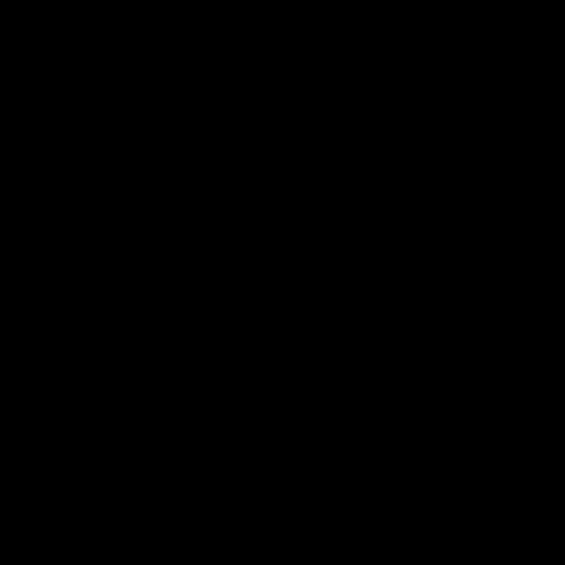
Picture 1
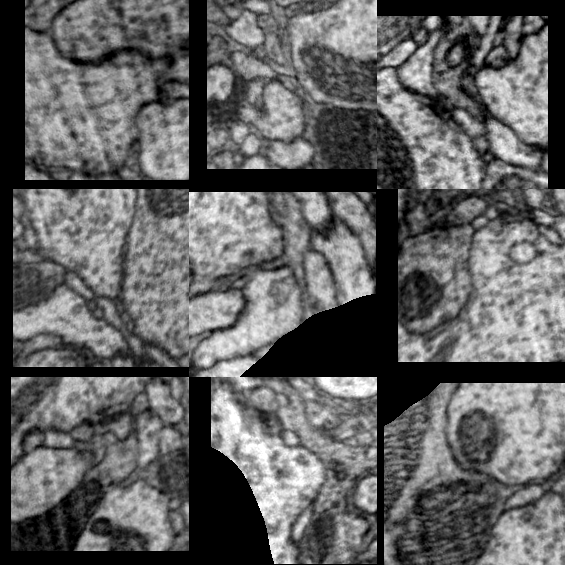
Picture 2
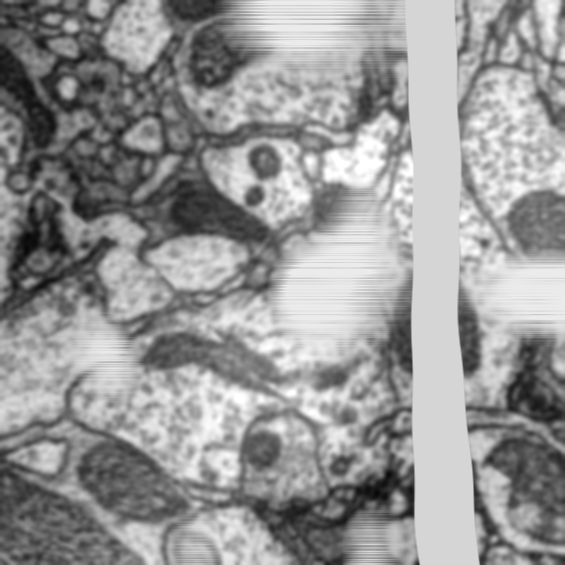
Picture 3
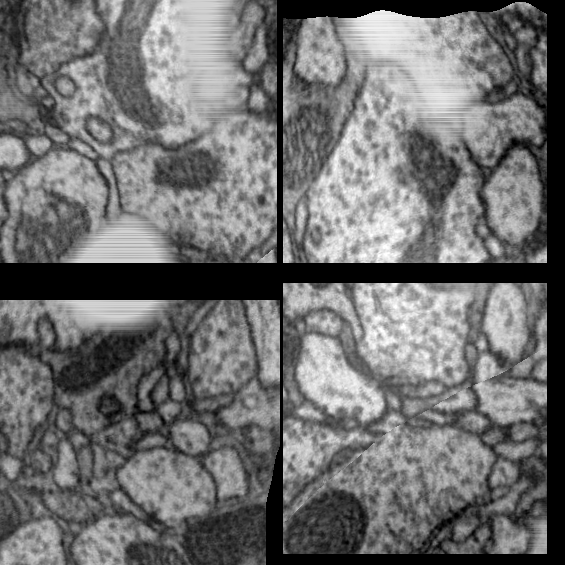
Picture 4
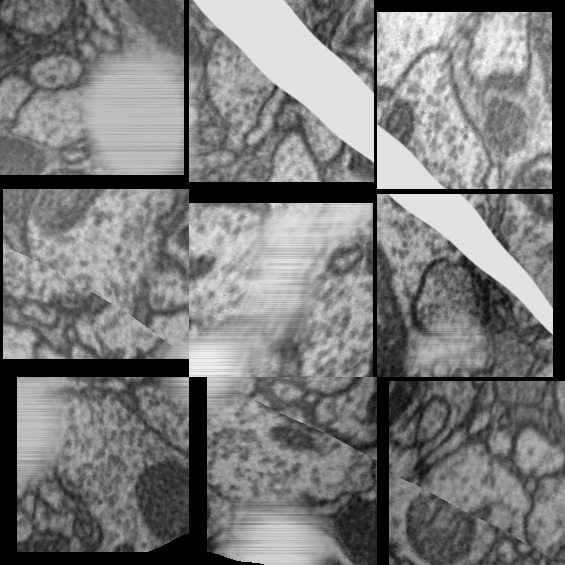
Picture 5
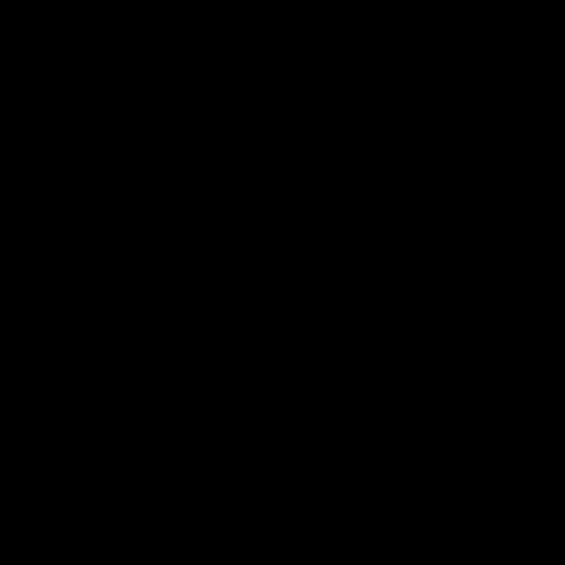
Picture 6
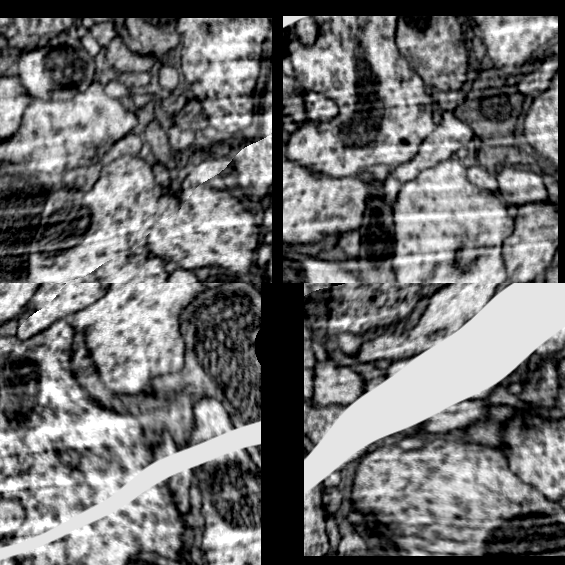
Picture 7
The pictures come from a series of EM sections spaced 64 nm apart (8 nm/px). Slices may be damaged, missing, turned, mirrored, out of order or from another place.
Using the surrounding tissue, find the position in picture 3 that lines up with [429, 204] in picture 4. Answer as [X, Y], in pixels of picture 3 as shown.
[187, 358]

